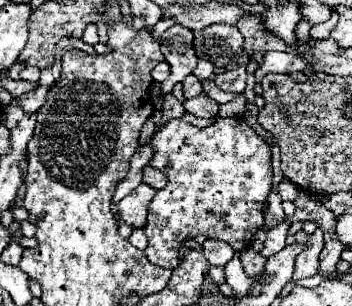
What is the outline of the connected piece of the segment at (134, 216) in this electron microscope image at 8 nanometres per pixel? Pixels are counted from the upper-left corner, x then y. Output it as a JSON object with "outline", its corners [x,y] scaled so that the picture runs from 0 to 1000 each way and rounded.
{"outline":[[[398,598],[364,644],[330,663],[341,716],[369,729],[375,742],[409,742],[415,735],[415,703],[420,703],[420,670],[438,650],[443,624],[420,611],[415,598]]]}

